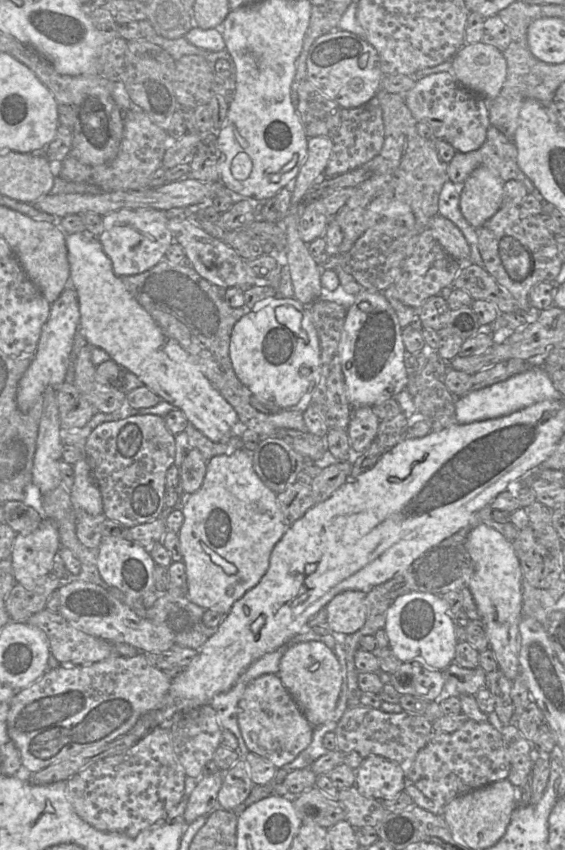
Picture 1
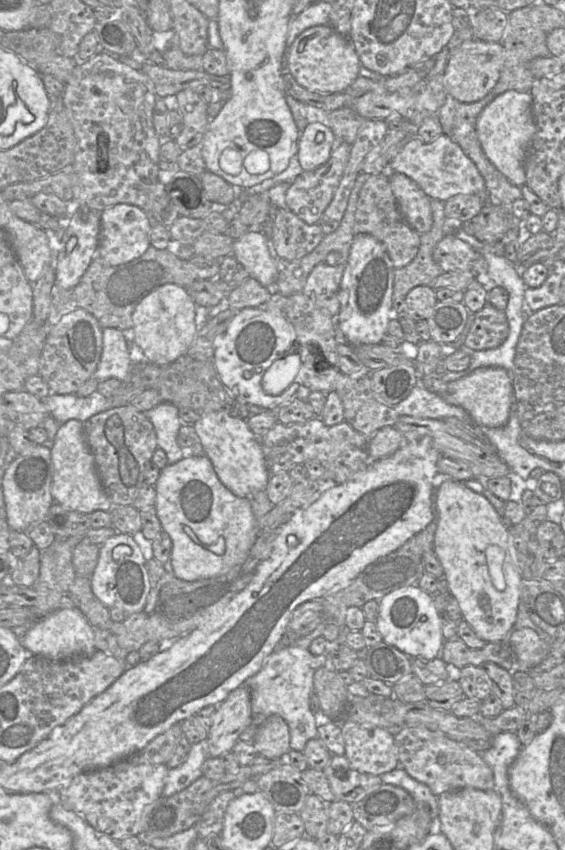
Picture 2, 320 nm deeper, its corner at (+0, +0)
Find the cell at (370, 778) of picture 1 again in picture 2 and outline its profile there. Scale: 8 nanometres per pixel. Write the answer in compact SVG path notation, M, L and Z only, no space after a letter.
M354 722L342 723L340 727L345 756L353 769L380 776L400 766L395 737L387 729L365 728Z

